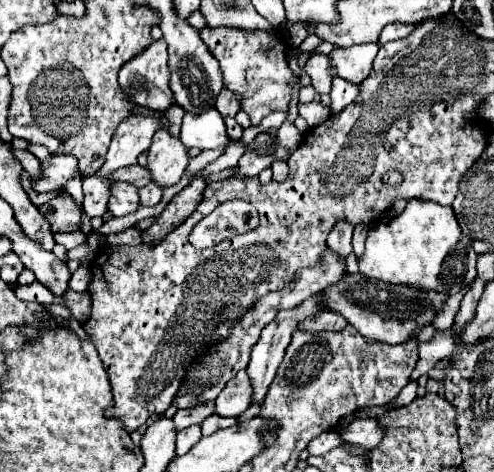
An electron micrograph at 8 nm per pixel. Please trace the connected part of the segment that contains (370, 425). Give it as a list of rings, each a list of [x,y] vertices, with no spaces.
[[[356,418],[352,424],[342,428],[340,434],[344,442],[350,442],[360,450],[370,450],[382,442],[382,438],[386,436],[386,430],[380,426],[378,418]]]

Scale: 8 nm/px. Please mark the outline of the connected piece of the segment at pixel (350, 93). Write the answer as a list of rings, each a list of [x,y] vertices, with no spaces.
[[[336,76],[334,82],[332,82],[332,92],[330,92],[332,110],[334,112],[340,112],[344,106],[348,106],[350,102],[354,102],[354,98],[358,96],[358,92],[360,92],[360,86],[358,84]]]

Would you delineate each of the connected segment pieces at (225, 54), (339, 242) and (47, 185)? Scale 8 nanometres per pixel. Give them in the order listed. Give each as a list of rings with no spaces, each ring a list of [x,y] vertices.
[[[202,28],[200,30],[202,40],[206,42],[208,50],[214,54],[214,58],[220,62],[220,70],[224,76],[224,88],[228,88],[232,94],[240,98],[242,110],[250,116],[252,126],[258,126],[262,118],[266,118],[270,112],[288,112],[288,104],[294,96],[294,90],[300,88],[300,76],[294,76],[288,68],[288,46],[282,36],[276,36],[266,30],[238,30],[238,28]]]
[[[346,224],[334,226],[328,238],[328,248],[340,254],[342,260],[346,260],[352,254],[352,226],[346,226]]]
[[[70,154],[52,156],[50,160],[42,160],[42,164],[44,164],[44,180],[32,186],[36,192],[62,190],[66,182],[74,178],[74,174],[80,174],[78,160]]]

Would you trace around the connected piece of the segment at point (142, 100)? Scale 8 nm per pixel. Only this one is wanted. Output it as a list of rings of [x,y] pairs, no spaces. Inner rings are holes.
[[[156,40],[120,70],[120,86],[138,106],[166,110],[172,104],[166,42]]]

